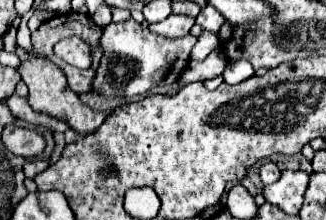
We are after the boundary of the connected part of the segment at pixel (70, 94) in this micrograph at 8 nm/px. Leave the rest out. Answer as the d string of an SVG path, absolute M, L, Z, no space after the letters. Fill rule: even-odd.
M36 57L30 59L30 61L24 61L18 69L18 73L22 75L24 83L28 85L28 103L34 111L38 113L46 113L54 119L60 119L60 121L66 121L70 125L72 131L76 133L82 133L82 135L92 135L102 125L104 121L104 115L108 115L110 111L104 111L104 113L96 113L92 111L90 107L86 107L78 95L74 91L70 91L70 87L66 85L66 77L62 75L60 69L56 69L52 63L46 63L46 59L42 57Z

